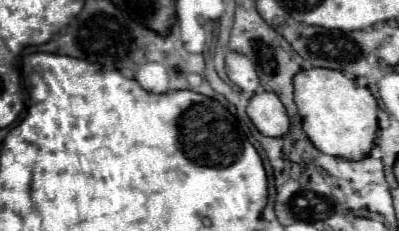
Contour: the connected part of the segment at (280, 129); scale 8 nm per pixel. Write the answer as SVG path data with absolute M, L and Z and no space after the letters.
M256 91L246 109L256 129L266 137L282 137L290 131L290 117L278 95L268 91Z

